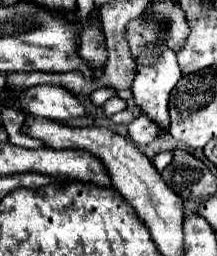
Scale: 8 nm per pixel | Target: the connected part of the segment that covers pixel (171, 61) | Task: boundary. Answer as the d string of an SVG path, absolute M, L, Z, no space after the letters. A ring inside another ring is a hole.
M163 48L157 66L137 68L137 76L131 86L133 102L135 102L135 108L139 108L143 116L159 124L159 136L167 134L169 130L167 100L181 76L183 74L177 64L177 56L173 50L169 52L167 48Z

